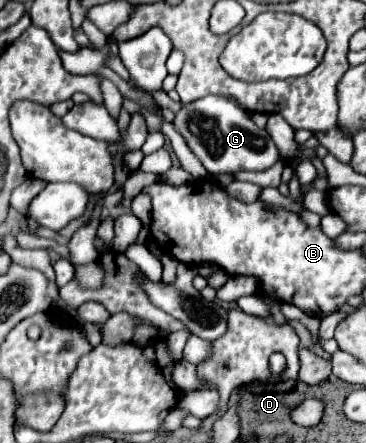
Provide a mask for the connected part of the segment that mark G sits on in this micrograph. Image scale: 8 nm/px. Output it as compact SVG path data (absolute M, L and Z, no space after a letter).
M205 96L195 102L183 104L173 120L175 130L185 138L191 152L201 160L205 170L213 176L233 174L239 170L267 170L279 160L279 150L271 136L257 128L251 116L225 96Z

